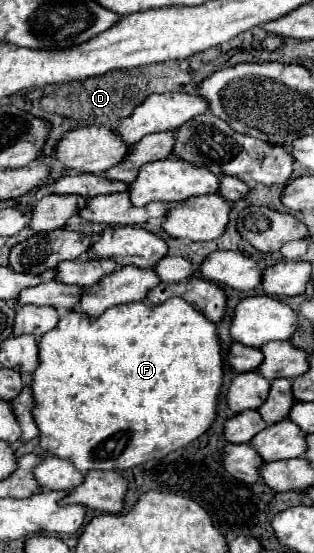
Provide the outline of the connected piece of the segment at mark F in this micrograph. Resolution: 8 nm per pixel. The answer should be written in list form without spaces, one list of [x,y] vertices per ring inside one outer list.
[[[172,297],[160,305],[152,305],[148,301],[116,305],[116,307],[106,309],[98,317],[88,317],[86,313],[70,311],[68,315],[60,319],[60,323],[52,331],[42,335],[38,347],[40,347],[40,367],[32,373],[32,393],[36,399],[34,419],[40,429],[40,447],[50,455],[72,461],[80,471],[90,471],[90,469],[122,471],[122,469],[130,469],[140,463],[146,463],[150,459],[160,459],[168,455],[170,451],[186,447],[188,443],[198,439],[202,433],[210,429],[212,421],[216,419],[222,381],[224,381],[224,359],[222,359],[222,347],[218,341],[216,325],[180,297]]]

